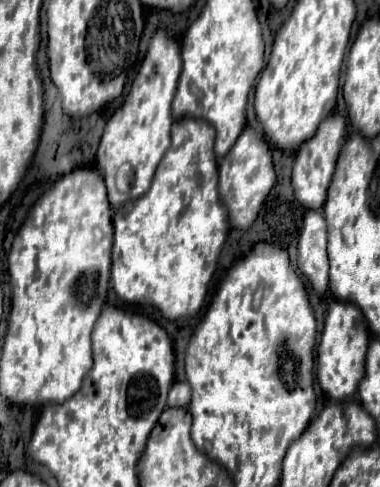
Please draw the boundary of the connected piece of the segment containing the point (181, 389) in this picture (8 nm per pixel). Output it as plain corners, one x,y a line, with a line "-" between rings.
175,382
169,390
169,406
189,406
191,386
187,382

